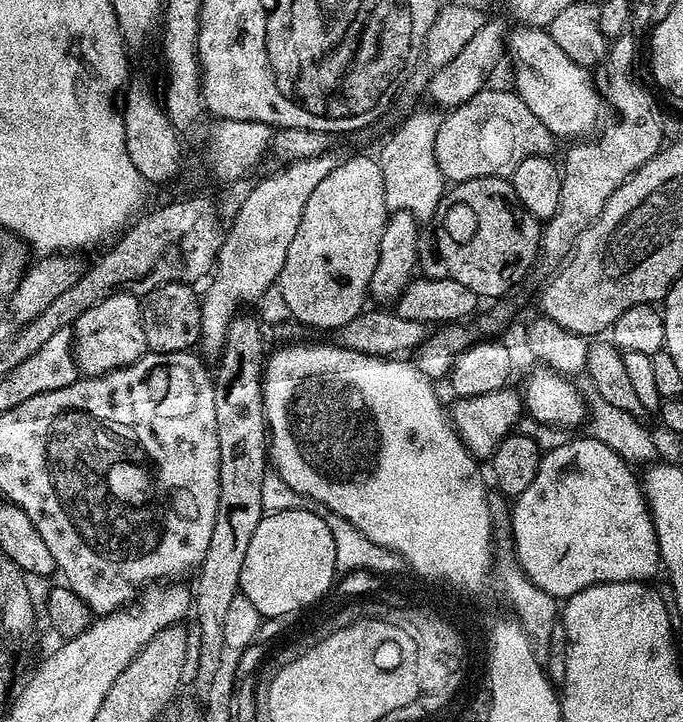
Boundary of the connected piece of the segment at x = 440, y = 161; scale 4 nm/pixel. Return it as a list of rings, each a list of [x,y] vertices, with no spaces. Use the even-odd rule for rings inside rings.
[[[485,88],[441,117],[435,138],[435,162],[442,177],[451,183],[484,176],[509,179],[518,162],[551,153],[554,143],[556,137],[515,91]]]

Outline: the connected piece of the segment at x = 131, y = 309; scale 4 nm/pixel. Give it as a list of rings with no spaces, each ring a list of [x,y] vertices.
[[[122,292],[91,306],[76,320],[72,328],[72,343],[77,369],[85,377],[105,376],[110,370],[133,364],[146,351],[141,297]]]

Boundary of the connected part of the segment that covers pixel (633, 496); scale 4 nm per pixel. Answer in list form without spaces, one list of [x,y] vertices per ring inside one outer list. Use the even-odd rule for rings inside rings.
[[[584,434],[581,440],[572,440],[569,444],[560,444],[557,448],[552,448],[543,453],[538,466],[538,474],[534,474],[534,482],[522,490],[522,494],[515,497],[512,508],[512,536],[516,539],[516,560],[521,572],[534,581],[543,592],[557,598],[567,598],[573,596],[575,592],[581,592],[583,588],[588,588],[592,584],[613,584],[616,580],[638,580],[647,581],[647,576],[652,576],[661,567],[660,551],[656,541],[656,531],[652,525],[652,516],[648,513],[648,502],[644,498],[644,489],[641,481],[631,472],[630,464],[619,456],[610,446],[604,445],[595,437]]]

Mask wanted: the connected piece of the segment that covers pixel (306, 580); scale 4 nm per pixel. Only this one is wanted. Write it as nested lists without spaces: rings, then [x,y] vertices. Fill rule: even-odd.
[[[308,508],[269,511],[258,522],[254,538],[250,538],[250,547],[242,561],[240,592],[254,602],[254,610],[258,610],[261,617],[300,612],[333,591],[338,576],[334,562],[334,534],[327,519],[323,515],[320,517],[319,511]]]

